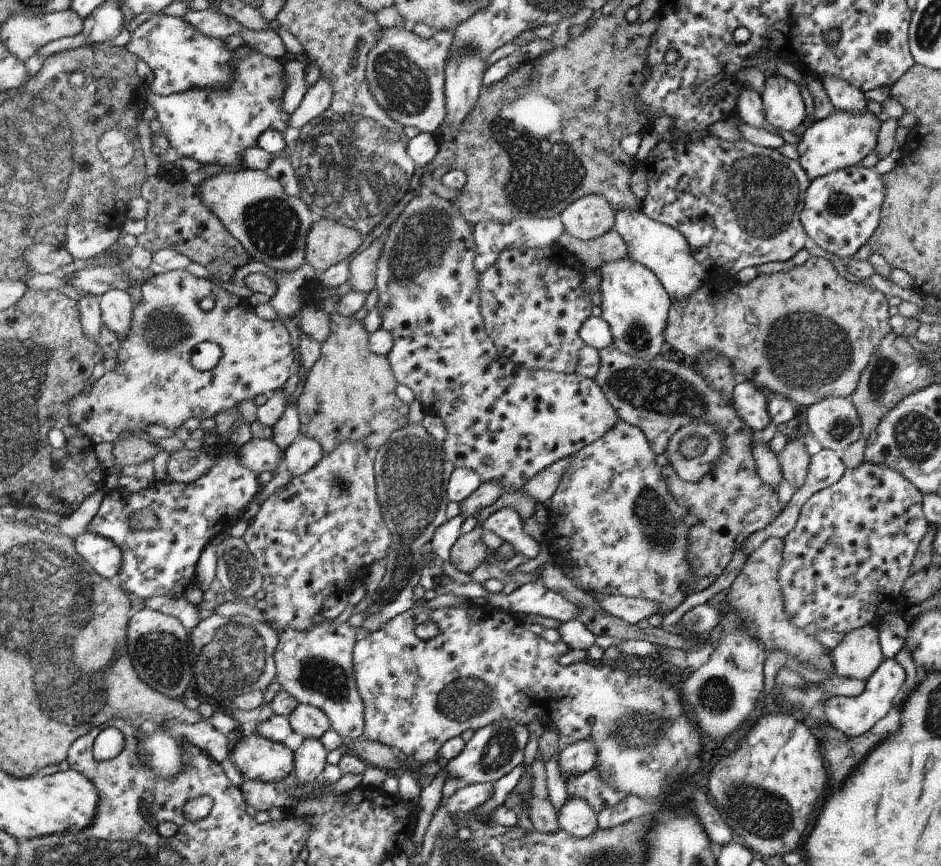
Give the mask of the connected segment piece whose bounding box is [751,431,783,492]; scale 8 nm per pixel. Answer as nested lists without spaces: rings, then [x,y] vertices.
[[[752,431],[754,434],[751,453],[755,460],[755,467],[758,476],[762,482],[778,492],[778,484],[782,482],[782,469],[777,459],[777,454],[774,453],[768,443],[764,443],[759,434]]]

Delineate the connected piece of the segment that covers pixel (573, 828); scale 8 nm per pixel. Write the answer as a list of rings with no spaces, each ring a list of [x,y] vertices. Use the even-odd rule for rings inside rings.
[[[568,797],[557,812],[559,828],[576,835],[576,838],[586,838],[599,828],[595,810],[580,797]]]

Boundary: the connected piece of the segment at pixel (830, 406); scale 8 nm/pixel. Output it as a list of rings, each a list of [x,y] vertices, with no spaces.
[[[827,398],[806,409],[811,434],[824,449],[847,449],[861,435],[860,415],[850,398]]]

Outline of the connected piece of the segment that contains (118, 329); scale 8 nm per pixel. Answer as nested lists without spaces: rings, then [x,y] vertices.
[[[120,289],[106,291],[100,298],[101,319],[120,341],[129,337],[133,323],[133,300],[128,292]]]

